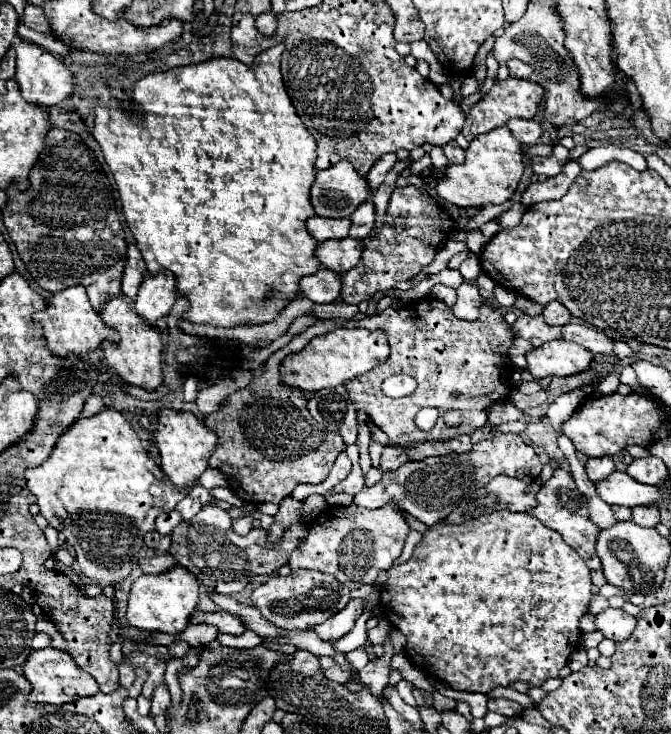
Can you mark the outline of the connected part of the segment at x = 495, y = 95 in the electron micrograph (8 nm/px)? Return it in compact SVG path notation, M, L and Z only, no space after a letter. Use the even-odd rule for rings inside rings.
M506 78L502 82L496 82L492 90L482 98L478 104L474 104L466 116L466 124L462 128L462 134L466 140L474 140L478 134L490 132L498 126L504 126L506 120L510 118L534 118L536 116L536 106L544 98L544 90L540 84L530 82L530 80L518 80L518 78ZM516 92L516 94L514 94Z

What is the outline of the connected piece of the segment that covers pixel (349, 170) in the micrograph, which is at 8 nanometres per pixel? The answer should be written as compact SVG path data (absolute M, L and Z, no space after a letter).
M338 162L316 172L310 188L310 202L318 216L344 218L350 216L368 198L368 184L350 162Z

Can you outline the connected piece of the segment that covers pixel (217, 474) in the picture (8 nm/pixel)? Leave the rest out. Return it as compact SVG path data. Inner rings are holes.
M210 466L202 472L202 478L198 482L202 482L206 488L212 488L212 486L228 486L228 478L220 470L210 468Z

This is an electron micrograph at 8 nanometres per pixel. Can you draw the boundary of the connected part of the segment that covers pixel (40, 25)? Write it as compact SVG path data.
M26 4L26 8L24 8L24 26L32 28L36 32L44 32L44 34L50 32L50 24L48 24L46 16L42 14L42 8L34 6L34 4Z

